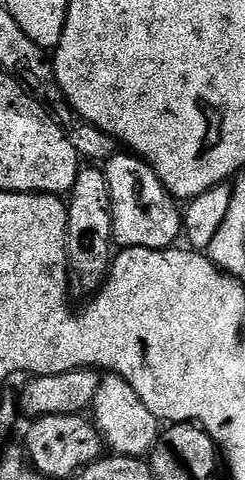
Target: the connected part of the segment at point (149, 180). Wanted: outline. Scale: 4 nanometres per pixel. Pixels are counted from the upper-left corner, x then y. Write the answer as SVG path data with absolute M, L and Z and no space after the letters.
M128 150L117 151L109 160L103 161L106 183L110 185L112 203L112 238L121 249L149 248L164 250L181 239L185 217L175 196L164 189L164 183L147 160Z

